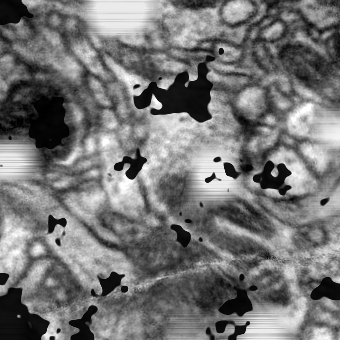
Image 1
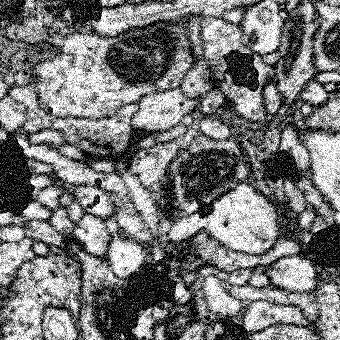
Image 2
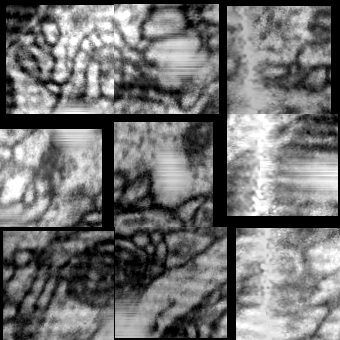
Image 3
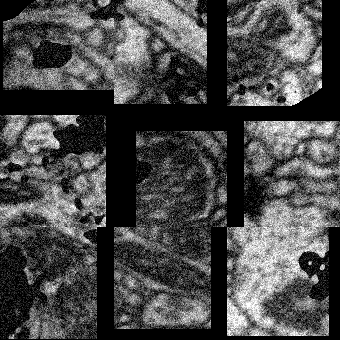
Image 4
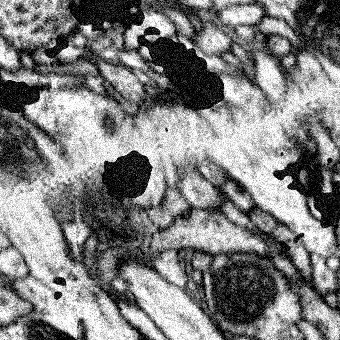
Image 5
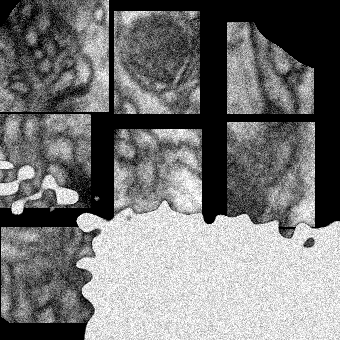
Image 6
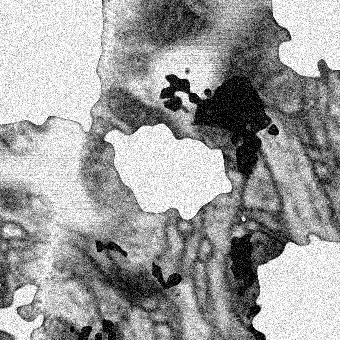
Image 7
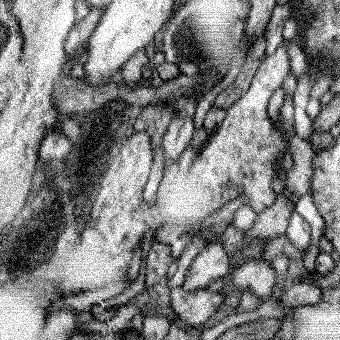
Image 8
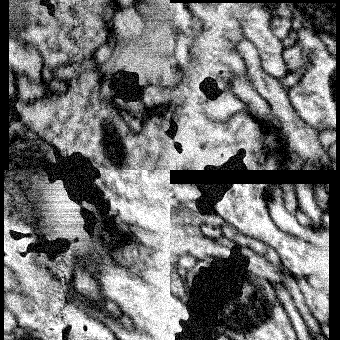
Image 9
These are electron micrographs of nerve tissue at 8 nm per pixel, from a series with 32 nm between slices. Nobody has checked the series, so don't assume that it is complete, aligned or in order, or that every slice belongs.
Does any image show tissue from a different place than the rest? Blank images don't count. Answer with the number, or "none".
2

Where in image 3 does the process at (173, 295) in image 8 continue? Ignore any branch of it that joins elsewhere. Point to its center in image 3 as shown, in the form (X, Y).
(167, 22)

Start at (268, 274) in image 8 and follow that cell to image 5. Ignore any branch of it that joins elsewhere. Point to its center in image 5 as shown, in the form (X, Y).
(213, 41)

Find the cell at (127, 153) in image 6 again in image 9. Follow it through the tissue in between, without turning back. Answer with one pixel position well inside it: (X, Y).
(182, 193)

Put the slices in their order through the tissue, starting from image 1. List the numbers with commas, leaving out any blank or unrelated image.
1, 4, 7, 3, 9, 6, 5, 8

